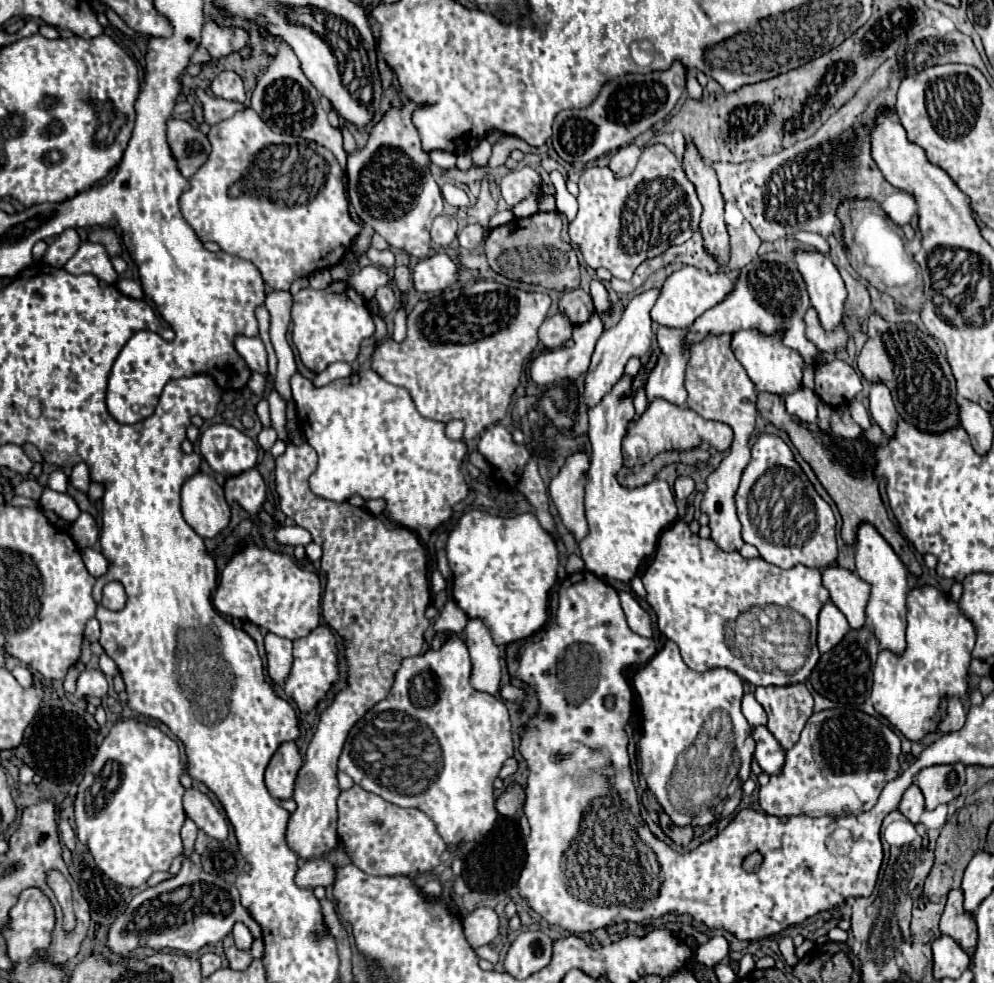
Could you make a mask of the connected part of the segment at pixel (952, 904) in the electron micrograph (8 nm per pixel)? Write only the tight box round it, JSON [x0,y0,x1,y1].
[940,890,978,948]

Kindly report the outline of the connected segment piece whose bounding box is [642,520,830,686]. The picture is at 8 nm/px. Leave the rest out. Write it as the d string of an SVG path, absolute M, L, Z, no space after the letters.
M676 520L660 534L654 560L644 572L642 584L646 588L644 600L656 612L660 632L668 640L678 644L682 660L692 670L708 672L714 668L728 668L752 686L790 686L806 682L820 658L820 652L814 646L810 660L806 660L806 668L802 668L802 672L796 672L794 676L774 676L770 672L758 672L754 668L746 668L746 664L742 664L742 660L736 660L736 656L730 656L722 632L726 620L734 620L738 612L762 604L794 608L802 612L802 616L806 616L810 624L816 624L822 604L830 598L828 590L822 586L818 568L796 564L784 570L768 564L762 558L744 560L740 552L726 552L718 544L714 544L712 538L700 538L698 534L694 534L686 520Z

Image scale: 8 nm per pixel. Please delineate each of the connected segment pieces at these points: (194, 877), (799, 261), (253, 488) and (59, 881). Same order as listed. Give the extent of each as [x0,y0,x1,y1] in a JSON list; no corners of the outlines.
[[106,818,262,956],[794,250,848,332],[224,466,266,514],[48,872,74,930]]

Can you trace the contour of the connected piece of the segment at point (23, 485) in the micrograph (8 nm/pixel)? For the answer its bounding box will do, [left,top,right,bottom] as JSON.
[14,478,42,500]

